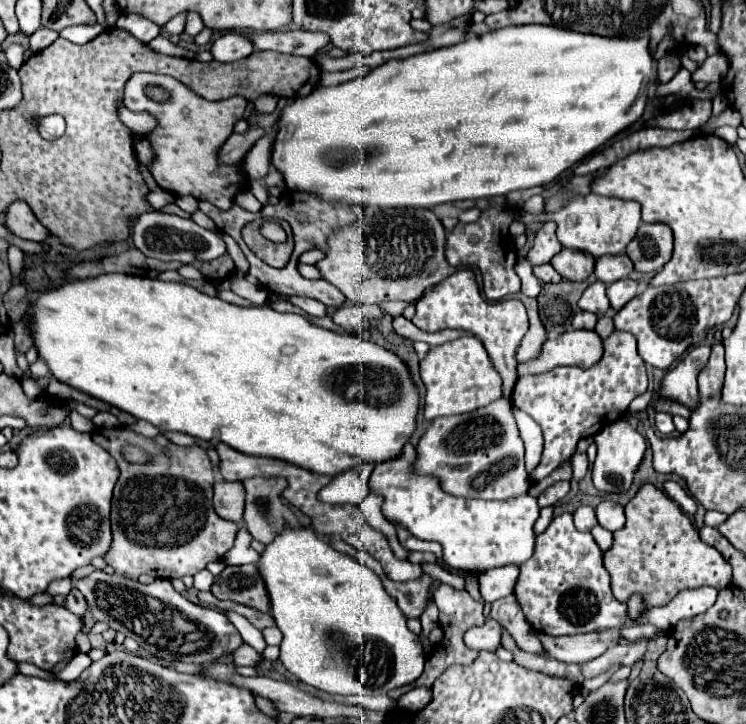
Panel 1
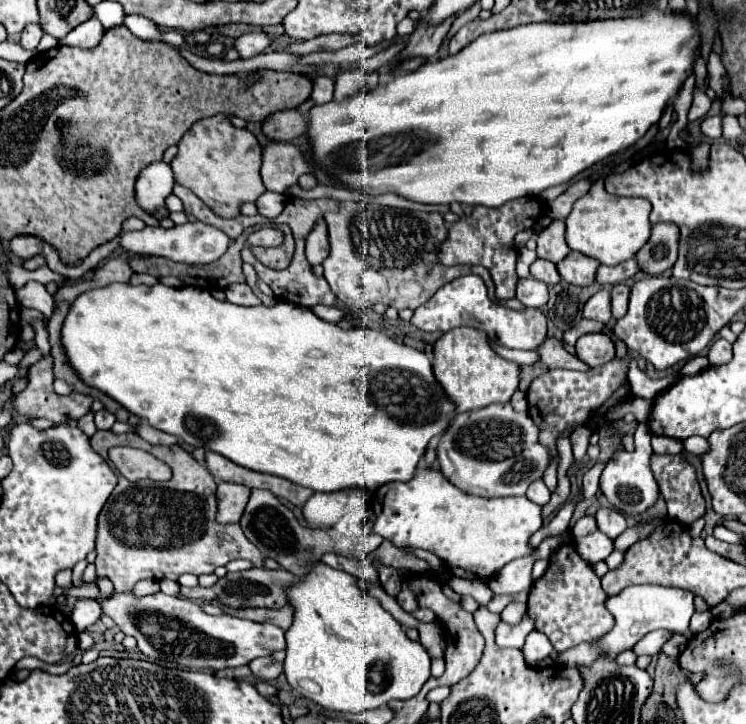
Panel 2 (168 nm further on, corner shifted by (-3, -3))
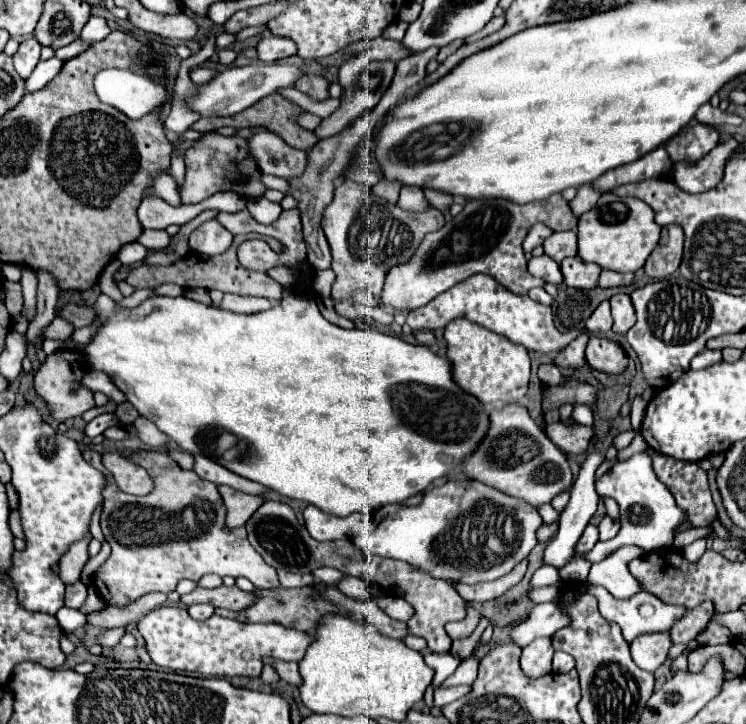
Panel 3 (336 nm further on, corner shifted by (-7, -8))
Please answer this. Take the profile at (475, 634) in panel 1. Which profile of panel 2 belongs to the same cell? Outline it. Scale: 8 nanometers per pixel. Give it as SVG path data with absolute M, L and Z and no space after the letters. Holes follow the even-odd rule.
M524 614L524 620L518 622L516 626L510 626L506 622L500 622L496 628L496 644L500 648L522 648L526 636L534 630L534 620Z

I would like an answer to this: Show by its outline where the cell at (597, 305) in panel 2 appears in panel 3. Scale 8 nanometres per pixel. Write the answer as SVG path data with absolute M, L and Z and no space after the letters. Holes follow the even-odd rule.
M604 301L596 307L596 311L588 317L586 329L592 333L606 333L612 329L612 315L610 315L610 303Z

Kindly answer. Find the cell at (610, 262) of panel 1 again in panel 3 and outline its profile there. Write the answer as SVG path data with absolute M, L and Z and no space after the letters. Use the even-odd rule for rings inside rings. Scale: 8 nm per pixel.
M604 269L602 275L600 275L600 281L598 285L600 287L624 287L624 285L630 285L634 279L634 273L618 273L618 271L608 271Z

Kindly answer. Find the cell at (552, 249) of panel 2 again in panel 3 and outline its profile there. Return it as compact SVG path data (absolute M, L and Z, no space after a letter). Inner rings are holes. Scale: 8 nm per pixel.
M558 231L544 241L544 253L556 263L562 263L566 257L576 255L576 231Z

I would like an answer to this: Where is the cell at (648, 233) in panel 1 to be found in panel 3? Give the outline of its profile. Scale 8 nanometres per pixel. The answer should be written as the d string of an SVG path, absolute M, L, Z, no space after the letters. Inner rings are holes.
M668 225L662 229L662 237L658 247L646 259L644 271L654 279L662 279L672 275L680 261L682 261L682 245L684 245L684 231L680 225Z

